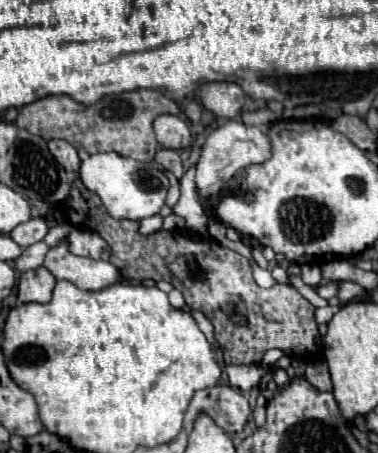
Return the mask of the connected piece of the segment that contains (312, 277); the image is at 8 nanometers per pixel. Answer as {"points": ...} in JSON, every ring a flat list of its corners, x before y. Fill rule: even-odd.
{"points":[[303,265,301,267,301,279,311,285,317,287,319,285,319,267,317,265]]}

